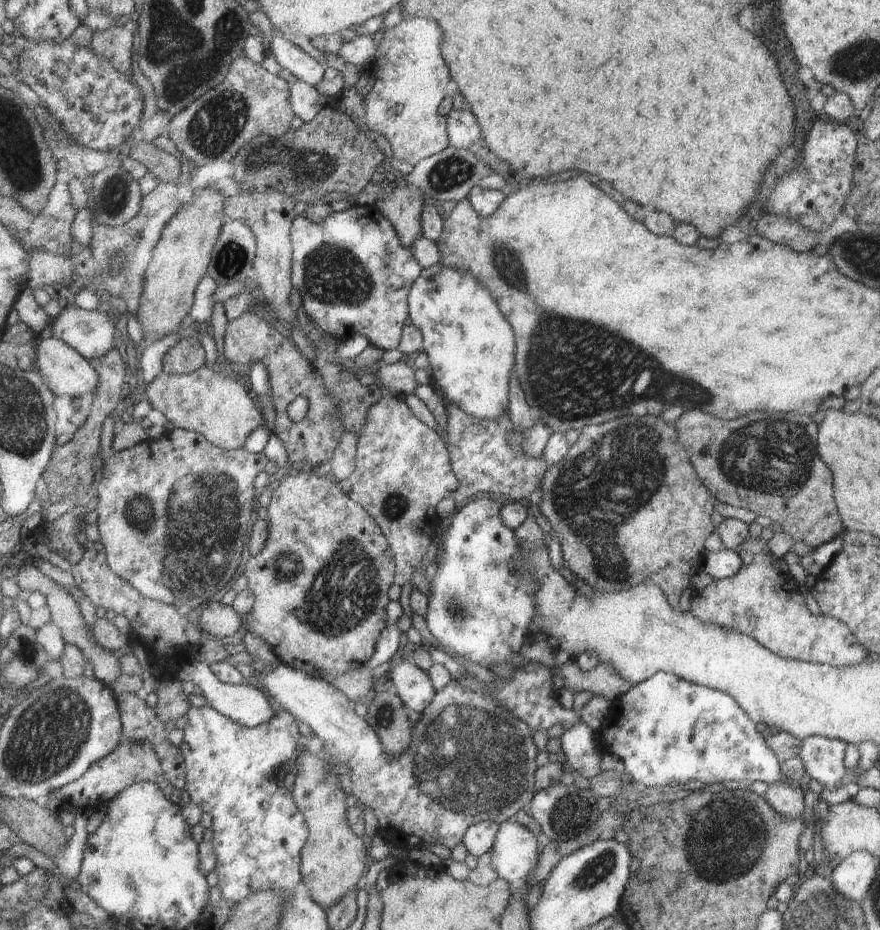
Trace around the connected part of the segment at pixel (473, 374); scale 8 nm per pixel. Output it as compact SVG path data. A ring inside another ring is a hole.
M438 263L424 268L421 277L409 292L409 321L421 330L423 352L432 366L433 383L443 392L446 401L453 402L467 414L482 420L497 420L509 411L511 378L515 373L515 338L512 324L501 313L500 304L472 270L456 270Z

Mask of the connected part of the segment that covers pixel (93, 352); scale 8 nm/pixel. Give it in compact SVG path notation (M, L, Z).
M63 303L59 316L52 320L52 324L45 335L63 340L73 350L77 350L87 360L99 360L115 348L115 332L117 332L115 318L104 310L81 310L74 304Z

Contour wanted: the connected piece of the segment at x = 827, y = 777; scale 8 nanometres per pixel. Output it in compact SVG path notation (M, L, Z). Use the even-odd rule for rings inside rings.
M821 736L805 737L800 741L799 754L805 780L813 779L819 788L833 791L844 784L847 769L843 756L845 742Z

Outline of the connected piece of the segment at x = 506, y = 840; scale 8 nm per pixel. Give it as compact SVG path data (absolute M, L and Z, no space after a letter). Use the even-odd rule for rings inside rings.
M512 820L503 822L491 850L493 868L513 885L525 882L537 869L543 847L533 830Z

